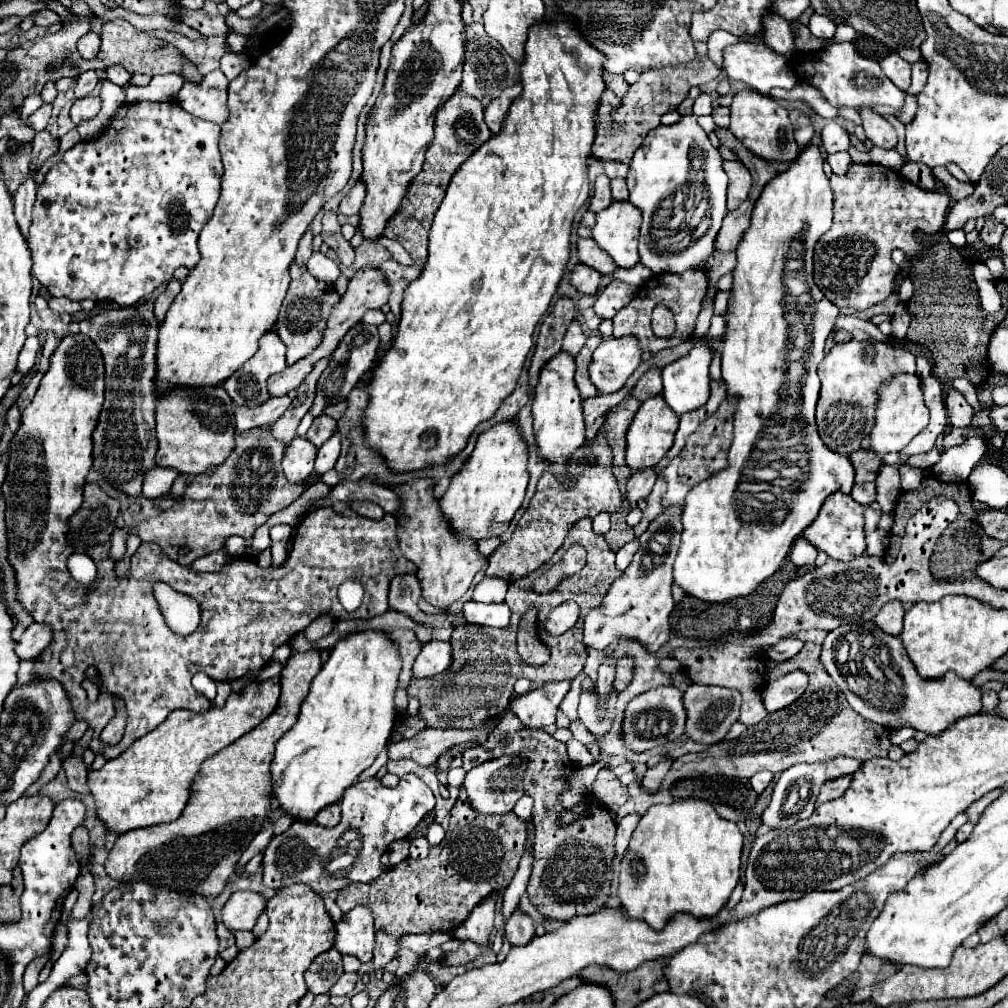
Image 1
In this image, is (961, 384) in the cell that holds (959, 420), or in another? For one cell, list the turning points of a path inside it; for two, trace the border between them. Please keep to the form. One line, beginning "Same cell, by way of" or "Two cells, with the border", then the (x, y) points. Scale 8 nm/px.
Two cells, with the border (949, 385), (960, 391), (976, 412)

